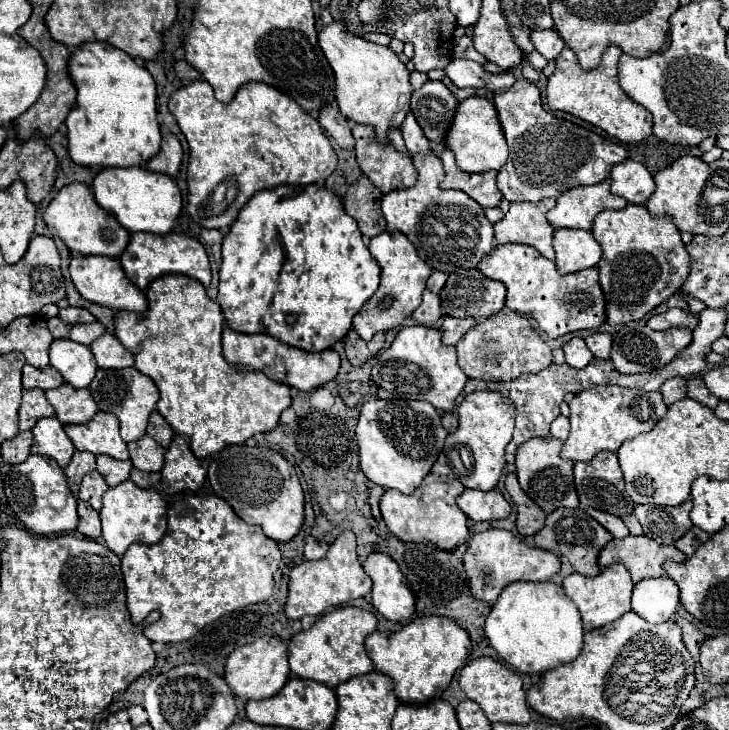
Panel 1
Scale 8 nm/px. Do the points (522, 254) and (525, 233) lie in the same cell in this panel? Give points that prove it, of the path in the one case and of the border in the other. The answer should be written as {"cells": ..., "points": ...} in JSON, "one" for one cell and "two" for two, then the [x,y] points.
{"cells":"two","points":[[496,244],[524,243],[532,245],[543,257],[555,260]]}

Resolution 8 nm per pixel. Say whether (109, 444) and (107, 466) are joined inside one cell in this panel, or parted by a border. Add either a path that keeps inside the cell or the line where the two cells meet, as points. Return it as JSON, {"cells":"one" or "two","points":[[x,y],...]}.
{"cells":"two","points":[[96,456],[103,454],[109,455],[109,457],[114,457],[115,459],[123,461],[130,459]]}

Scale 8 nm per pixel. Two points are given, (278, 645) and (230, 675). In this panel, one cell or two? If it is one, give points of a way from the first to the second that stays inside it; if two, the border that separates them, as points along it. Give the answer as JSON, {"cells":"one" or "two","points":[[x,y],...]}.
{"cells":"one","points":[[255,672]]}

